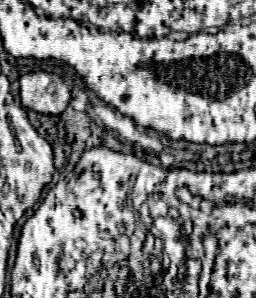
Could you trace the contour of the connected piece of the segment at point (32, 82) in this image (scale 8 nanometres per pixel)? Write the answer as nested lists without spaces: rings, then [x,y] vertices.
[[[30,72],[20,78],[22,104],[40,114],[62,114],[70,104],[70,88],[56,74]]]

